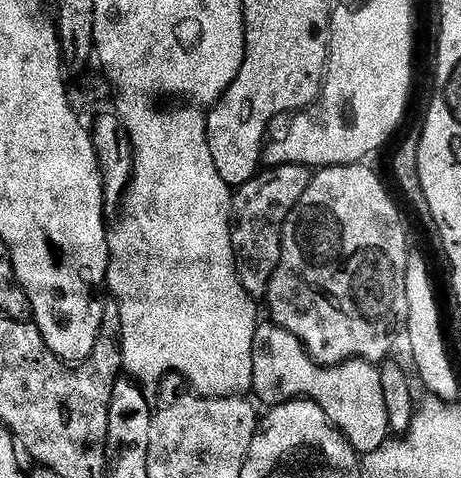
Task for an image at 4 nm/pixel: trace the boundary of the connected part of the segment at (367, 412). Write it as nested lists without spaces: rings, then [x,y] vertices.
[[[256,326],[251,391],[256,395],[254,398],[260,404],[267,403],[268,408],[289,403],[292,399],[312,399],[360,456],[381,449],[381,445],[389,438],[391,426],[389,413],[385,413],[380,368],[364,359],[350,359],[335,367],[325,367],[312,359],[298,337],[280,327]]]

